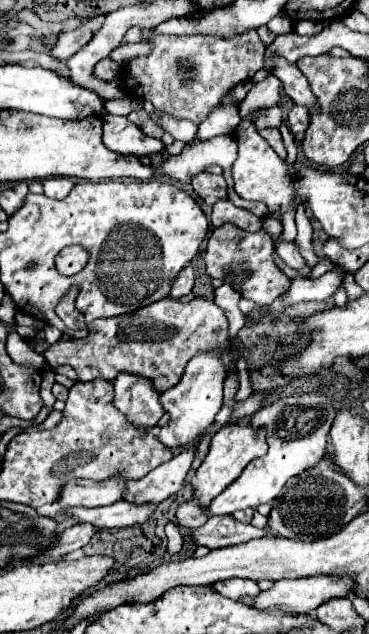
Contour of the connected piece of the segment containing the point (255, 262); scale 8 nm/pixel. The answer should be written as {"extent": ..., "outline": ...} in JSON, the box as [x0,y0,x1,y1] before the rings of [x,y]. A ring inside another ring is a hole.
{"extent":[205,222,291,306],"outline":[[[227,222],[223,226],[214,229],[209,238],[207,252],[205,252],[207,272],[213,278],[223,278],[221,268],[223,266],[231,266],[233,274],[231,274],[229,282],[237,282],[241,286],[243,298],[253,300],[255,304],[261,304],[261,306],[269,306],[291,284],[291,280],[273,262],[273,258],[271,258],[273,250],[275,248],[271,244],[271,238],[263,230],[259,230],[259,232],[247,232],[247,230],[242,230],[231,222]],[[241,270],[247,270],[249,278],[239,278]]]}

